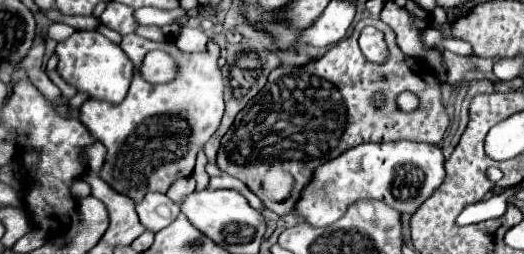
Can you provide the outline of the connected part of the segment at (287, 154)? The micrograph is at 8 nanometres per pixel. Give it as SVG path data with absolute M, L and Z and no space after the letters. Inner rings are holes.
M377 19L377 27L385 33L385 41L389 45L389 61L385 65L369 63L357 45L357 39L365 25L373 25L373 23L359 21L355 27L355 37L347 37L347 39L339 41L317 61L311 61L305 65L281 65L275 71L271 71L267 85L259 91L259 95L255 95L247 103L247 107L237 115L233 127L221 139L221 149L219 149L219 157L217 157L219 169L223 173L229 173L229 175L241 179L243 183L247 183L247 187L259 197L263 195L263 189L261 189L261 183L257 183L257 175L265 173L265 163L283 163L285 169L289 169L293 173L295 189L291 193L291 199L281 201L281 203L261 199L261 201L265 201L265 207L273 209L281 217L293 213L295 203L301 197L301 189L313 179L313 171L321 163L339 157L347 149L361 145L361 143L383 143L383 141L399 141L399 139L438 144L447 130L449 117L447 117L447 111L441 101L441 83L437 81L435 71L425 61L409 59L395 43L395 31L379 19ZM375 91L383 91L387 97L387 103L381 109L371 105ZM403 91L411 91L413 95L419 97L419 107L411 113L401 111L397 105L397 95Z

